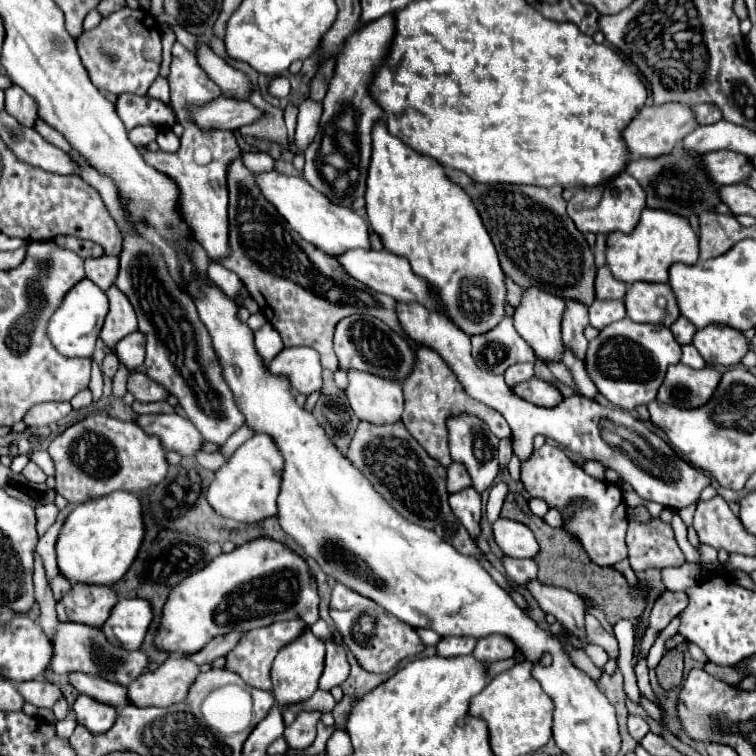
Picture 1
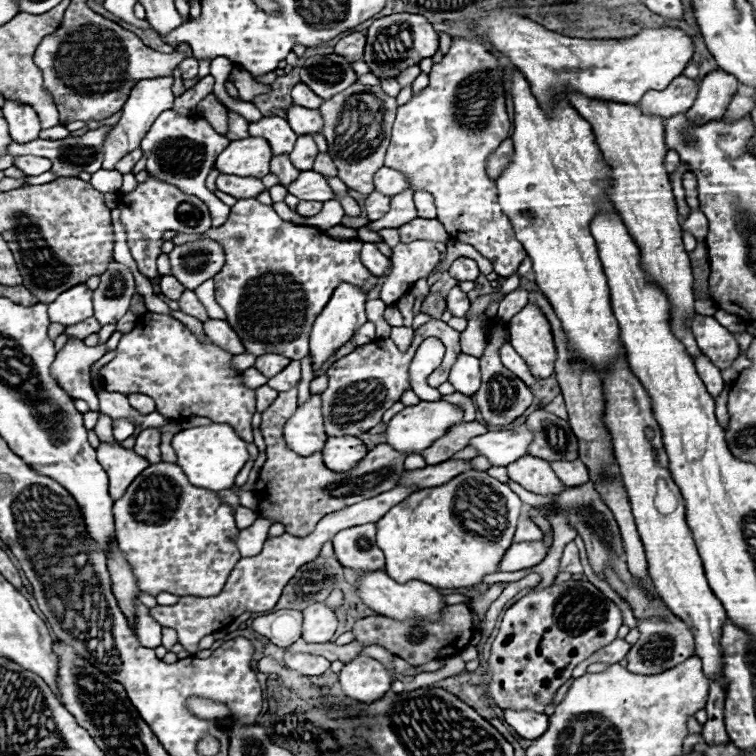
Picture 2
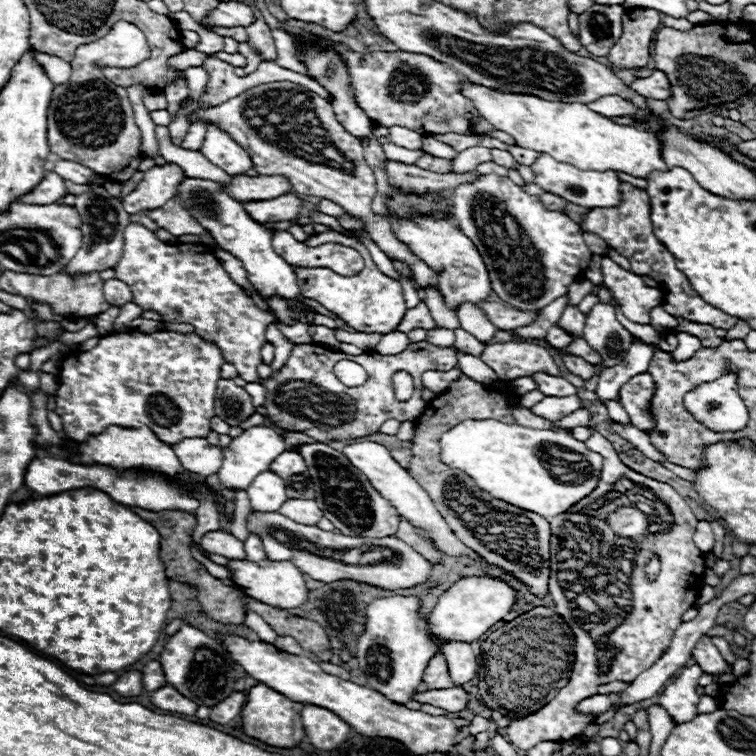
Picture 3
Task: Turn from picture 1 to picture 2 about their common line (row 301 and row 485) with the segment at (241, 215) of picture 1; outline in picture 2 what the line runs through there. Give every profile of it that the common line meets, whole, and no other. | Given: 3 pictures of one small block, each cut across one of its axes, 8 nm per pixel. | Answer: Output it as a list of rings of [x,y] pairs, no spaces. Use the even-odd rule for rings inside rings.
[[[296,388],[280,392],[270,408],[262,412],[260,430],[266,440],[268,460],[264,462],[256,480],[254,496],[258,500],[258,512],[264,518],[284,524],[286,532],[292,536],[308,536],[310,532],[314,532],[322,516],[356,504],[358,500],[366,500],[366,496],[378,496],[378,492],[388,492],[390,488],[394,488],[398,476],[402,474],[406,454],[394,452],[388,444],[378,444],[362,458],[360,464],[356,464],[348,472],[328,470],[320,458],[320,452],[312,454],[310,458],[300,458],[296,452],[286,448],[286,442],[282,438],[286,418],[290,418],[298,406],[296,394]]]

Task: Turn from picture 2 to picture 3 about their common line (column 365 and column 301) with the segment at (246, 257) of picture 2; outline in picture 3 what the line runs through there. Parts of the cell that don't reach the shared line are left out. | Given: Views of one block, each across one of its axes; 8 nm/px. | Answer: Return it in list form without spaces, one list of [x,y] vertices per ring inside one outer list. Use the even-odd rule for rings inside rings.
[[[324,232],[324,234],[314,234],[304,242],[304,246],[308,248],[316,248],[322,246],[326,242],[336,242],[336,244],[344,244],[348,248],[356,248],[362,256],[364,256],[364,268],[358,276],[340,276],[328,268],[300,268],[294,266],[300,290],[304,292],[306,298],[320,302],[326,310],[330,310],[332,314],[336,314],[338,318],[342,318],[350,328],[358,330],[358,332],[392,332],[396,330],[396,324],[402,320],[406,306],[404,306],[404,292],[402,292],[402,284],[386,274],[382,274],[378,270],[378,266],[372,262],[368,250],[364,244],[360,244],[354,238],[346,238],[338,232]]]

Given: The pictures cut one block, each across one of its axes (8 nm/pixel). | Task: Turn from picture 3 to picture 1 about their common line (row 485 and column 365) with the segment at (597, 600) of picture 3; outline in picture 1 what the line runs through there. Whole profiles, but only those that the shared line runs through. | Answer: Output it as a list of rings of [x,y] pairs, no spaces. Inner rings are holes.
[[[336,584],[332,590],[330,616],[332,616],[338,632],[342,634],[344,644],[354,652],[358,664],[362,668],[366,668],[368,672],[388,672],[400,660],[424,650],[422,640],[418,638],[416,630],[410,624],[390,616],[384,608],[374,604],[370,598],[358,596],[356,592],[344,588],[342,584]]]

